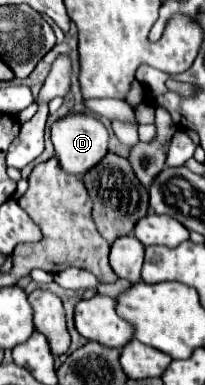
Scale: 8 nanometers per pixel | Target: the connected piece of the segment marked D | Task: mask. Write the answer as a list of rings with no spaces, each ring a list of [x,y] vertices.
[[[68,113],[54,121],[52,125],[52,143],[56,149],[56,157],[60,159],[60,165],[64,171],[82,177],[84,171],[90,171],[102,155],[108,151],[108,131],[102,125],[102,121],[88,113]]]

